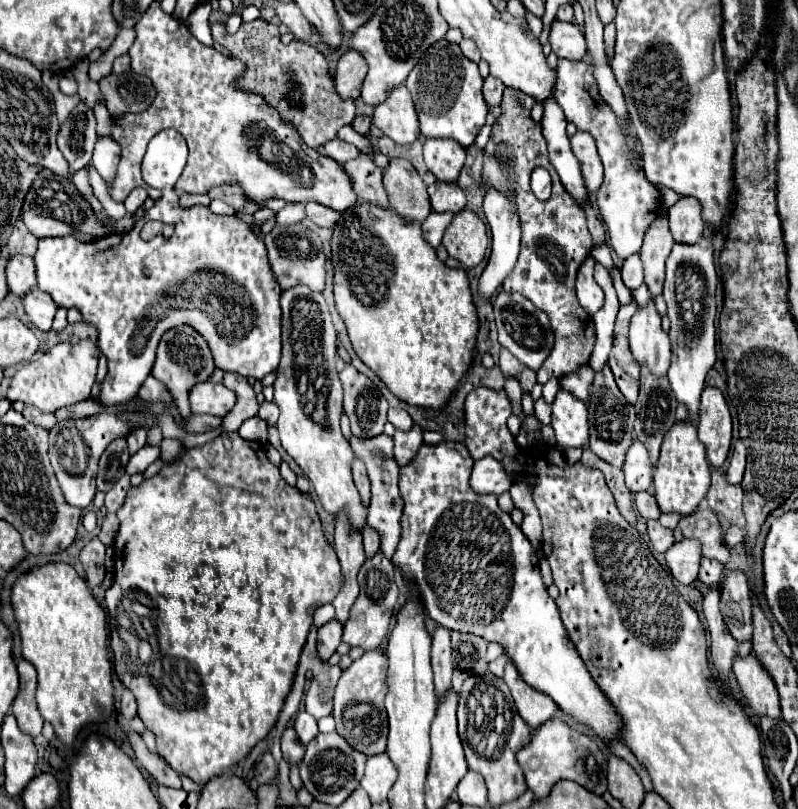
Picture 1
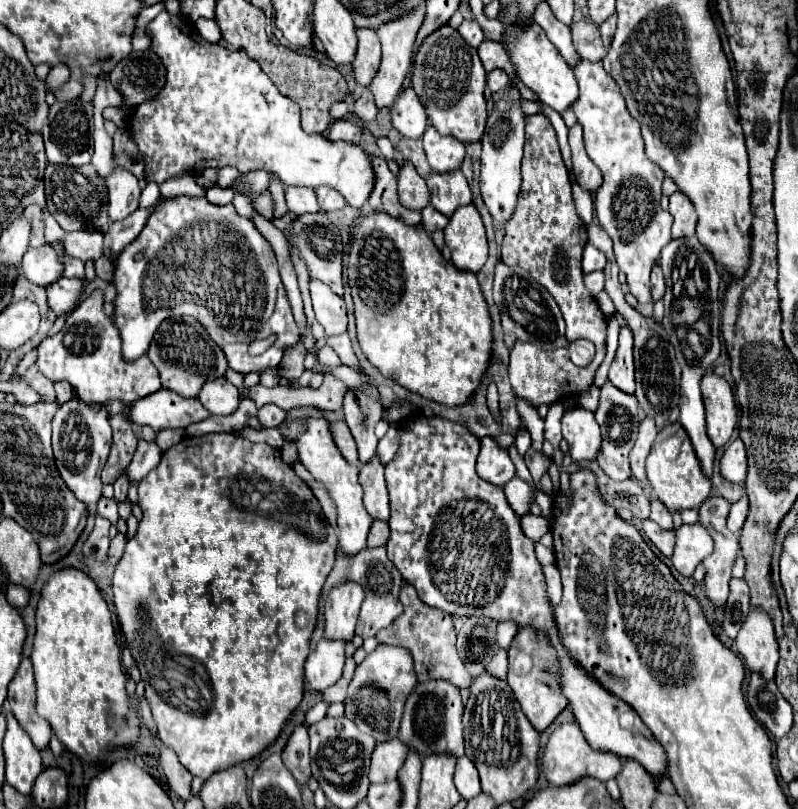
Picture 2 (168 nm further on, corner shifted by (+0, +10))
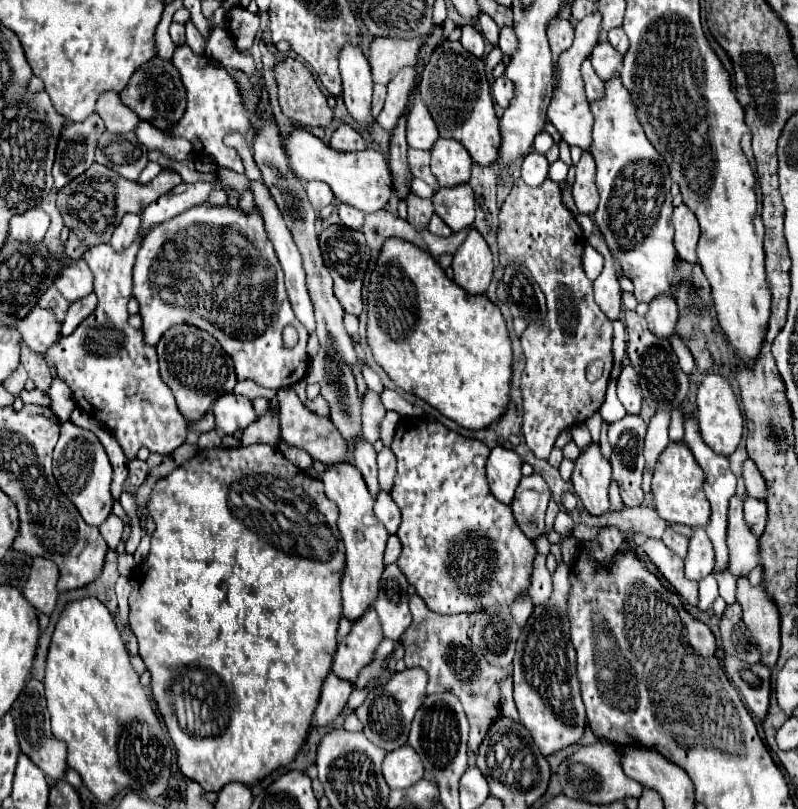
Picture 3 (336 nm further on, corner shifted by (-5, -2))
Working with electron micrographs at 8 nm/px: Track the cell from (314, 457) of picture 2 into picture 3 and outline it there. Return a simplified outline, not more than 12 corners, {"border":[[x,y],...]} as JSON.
{"border":[[355,465],[321,473],[345,543],[343,615],[373,603],[387,531]]}

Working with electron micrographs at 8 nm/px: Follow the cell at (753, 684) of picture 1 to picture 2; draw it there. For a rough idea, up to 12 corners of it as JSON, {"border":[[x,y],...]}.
{"border":[[750,607],[736,649],[748,669],[774,679],[778,643],[770,617]]}

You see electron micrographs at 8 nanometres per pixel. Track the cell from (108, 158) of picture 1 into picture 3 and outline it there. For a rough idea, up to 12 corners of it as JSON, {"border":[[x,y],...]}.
{"border":[[125,213],[111,237],[115,251],[135,241],[139,215]]}

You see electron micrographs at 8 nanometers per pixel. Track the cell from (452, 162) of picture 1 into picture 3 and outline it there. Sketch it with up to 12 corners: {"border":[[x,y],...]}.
{"border":[[437,139],[431,173],[441,187],[467,183],[471,155],[459,141]]}

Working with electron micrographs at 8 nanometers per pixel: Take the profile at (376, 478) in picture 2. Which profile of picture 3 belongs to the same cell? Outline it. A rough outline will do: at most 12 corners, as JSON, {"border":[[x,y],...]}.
{"border":[[379,491],[375,517],[397,533],[401,513],[391,493]]}

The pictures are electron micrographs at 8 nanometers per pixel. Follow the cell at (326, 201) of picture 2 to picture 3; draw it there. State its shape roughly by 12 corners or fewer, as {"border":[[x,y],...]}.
{"border":[[337,203],[339,219],[345,227],[361,229],[363,213],[351,205]]}

